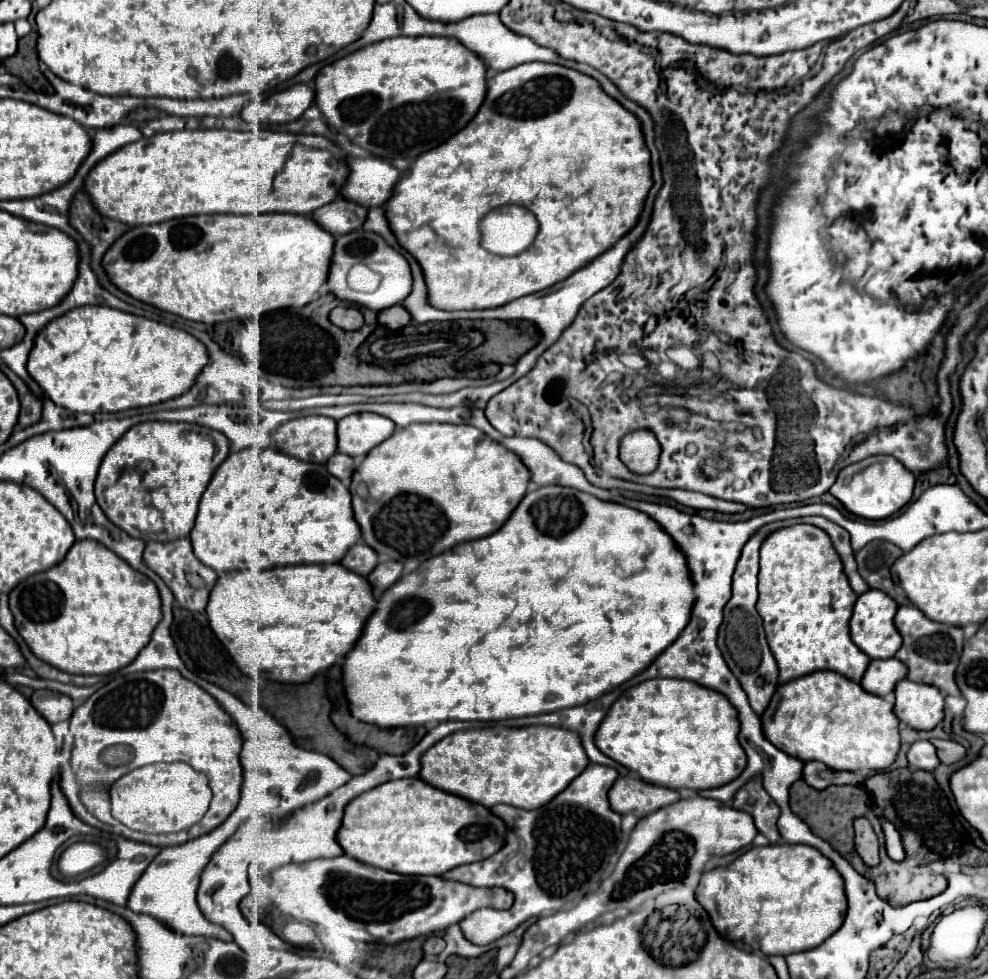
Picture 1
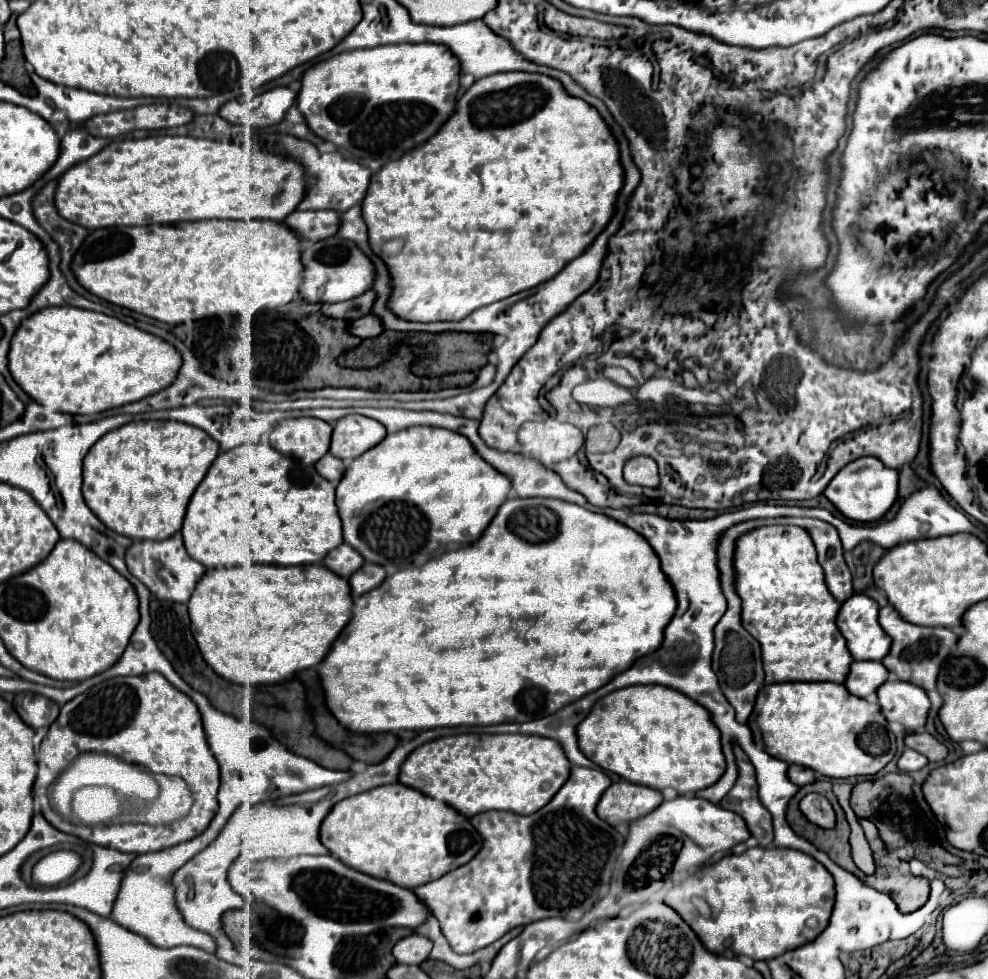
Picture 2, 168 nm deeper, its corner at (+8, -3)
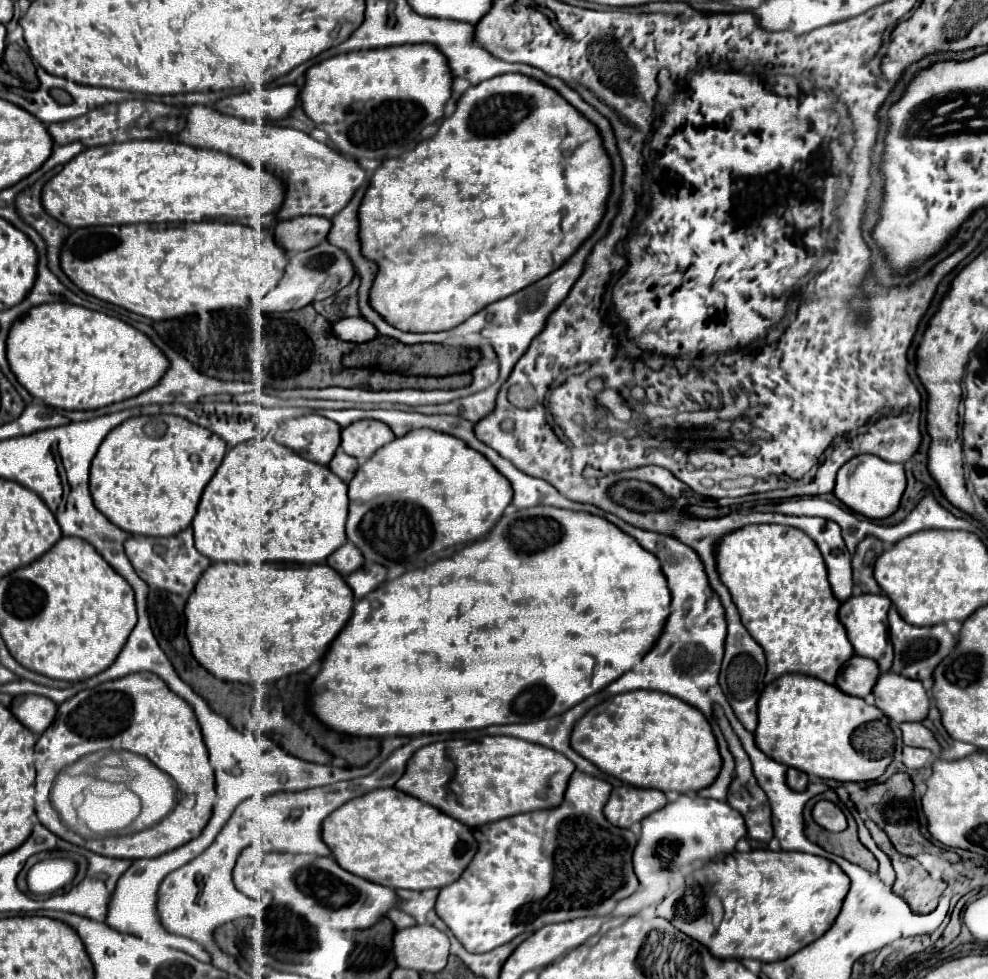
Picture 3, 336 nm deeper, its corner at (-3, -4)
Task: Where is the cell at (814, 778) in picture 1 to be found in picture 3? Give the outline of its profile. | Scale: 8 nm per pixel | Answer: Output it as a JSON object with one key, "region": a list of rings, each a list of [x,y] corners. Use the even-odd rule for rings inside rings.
{"region":[[[788,769],[788,773],[786,773],[786,783],[788,783],[788,787],[794,789],[794,791],[804,791],[806,785],[808,785],[808,775],[804,775],[804,773],[798,771],[798,769]]]}

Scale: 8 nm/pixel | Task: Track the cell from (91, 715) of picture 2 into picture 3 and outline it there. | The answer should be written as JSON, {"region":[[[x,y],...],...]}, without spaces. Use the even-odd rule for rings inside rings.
{"region":[[[140,671],[114,681],[100,683],[92,689],[84,689],[64,701],[52,725],[40,735],[34,747],[36,755],[36,817],[40,823],[52,831],[56,837],[84,847],[92,853],[116,859],[144,859],[164,855],[200,835],[212,815],[212,799],[214,799],[214,771],[208,761],[208,753],[200,735],[200,727],[196,723],[194,711],[188,703],[184,703],[178,695],[172,695],[168,687],[158,679],[158,675]],[[102,751],[132,751],[148,757],[156,767],[166,771],[178,787],[178,805],[170,815],[166,815],[160,823],[150,829],[144,829],[134,835],[124,837],[106,837],[106,839],[84,839],[70,829],[66,829],[56,811],[50,805],[48,793],[58,771],[80,757]]]}

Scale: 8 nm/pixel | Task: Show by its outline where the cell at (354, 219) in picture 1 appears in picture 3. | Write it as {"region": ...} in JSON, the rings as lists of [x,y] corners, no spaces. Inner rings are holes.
{"region":[[[308,215],[290,221],[276,221],[274,239],[288,253],[306,251],[316,247],[328,235],[328,219],[320,219],[318,215]]]}

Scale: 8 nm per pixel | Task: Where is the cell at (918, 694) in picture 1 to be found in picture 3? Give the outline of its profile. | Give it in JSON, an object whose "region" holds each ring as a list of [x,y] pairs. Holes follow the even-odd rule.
{"region":[[[886,671],[886,673],[880,673],[880,677],[876,679],[876,685],[872,689],[872,695],[876,697],[876,707],[882,713],[886,713],[896,723],[922,721],[928,715],[930,699],[928,699],[928,695],[926,695],[926,691],[924,691],[924,687],[922,687],[920,681],[914,681],[914,679],[896,675],[892,671]]]}

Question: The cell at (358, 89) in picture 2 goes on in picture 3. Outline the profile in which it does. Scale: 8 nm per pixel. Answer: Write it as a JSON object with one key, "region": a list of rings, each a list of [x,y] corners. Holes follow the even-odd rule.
{"region":[[[396,45],[368,51],[350,51],[334,55],[306,71],[306,81],[300,91],[304,113],[322,129],[340,153],[354,159],[384,159],[390,143],[406,143],[414,147],[420,131],[436,123],[444,115],[444,105],[452,93],[452,73],[444,63],[444,55],[432,45]]]}

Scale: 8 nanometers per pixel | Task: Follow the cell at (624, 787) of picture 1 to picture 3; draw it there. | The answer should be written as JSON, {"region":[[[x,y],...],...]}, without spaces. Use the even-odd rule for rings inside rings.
{"region":[[[620,785],[612,791],[608,803],[604,805],[604,817],[622,829],[632,823],[642,821],[650,813],[664,807],[668,801],[658,789],[640,789],[632,785]]]}

